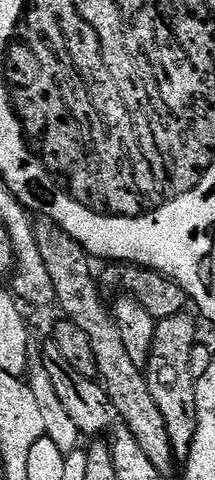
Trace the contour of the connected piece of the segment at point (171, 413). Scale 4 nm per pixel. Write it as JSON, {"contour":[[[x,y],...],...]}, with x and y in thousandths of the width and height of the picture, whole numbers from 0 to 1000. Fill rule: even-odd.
{"contour":[[[851,648],[730,673],[707,735],[679,769],[698,817],[716,838],[735,842],[735,852],[753,858],[753,869],[767,871],[805,938],[837,954],[870,954],[884,946],[921,888],[921,863],[912,860],[916,785],[893,779],[893,738],[921,723],[921,710],[912,710],[916,660],[874,656],[870,648]]]}

